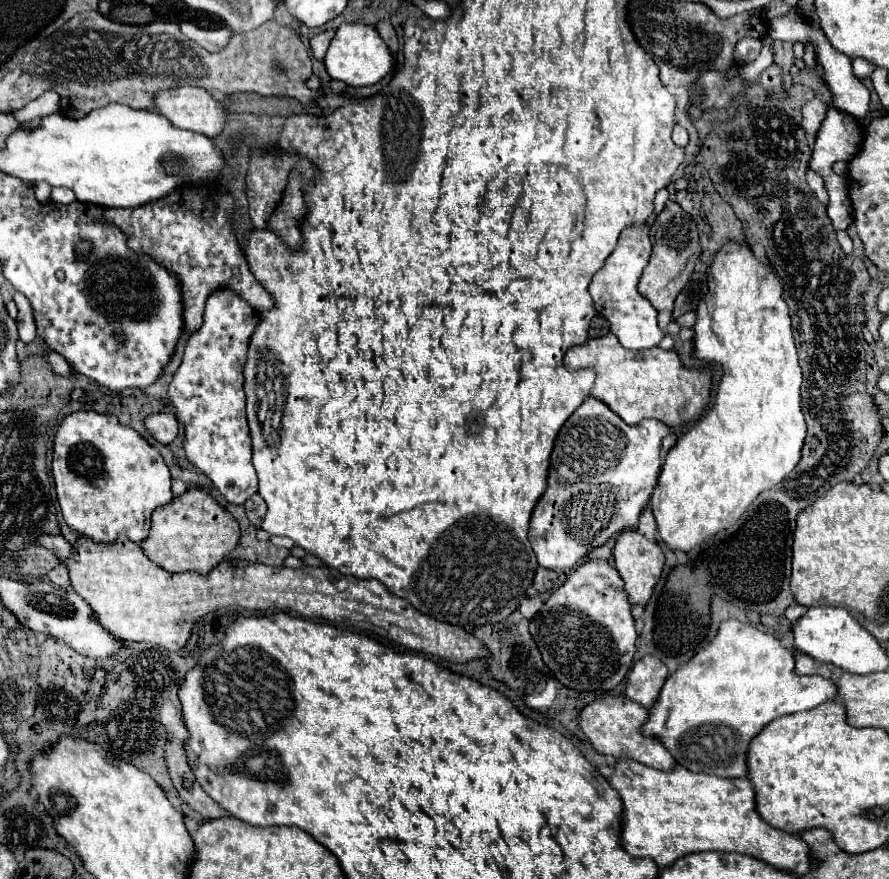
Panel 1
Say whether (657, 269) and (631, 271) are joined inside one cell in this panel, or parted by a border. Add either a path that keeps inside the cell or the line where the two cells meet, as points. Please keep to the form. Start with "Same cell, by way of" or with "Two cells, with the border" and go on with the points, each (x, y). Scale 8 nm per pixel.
Two cells, with the border (650, 230), (651, 256), (640, 278), (638, 290), (640, 294), (643, 294), (650, 300), (656, 309)

